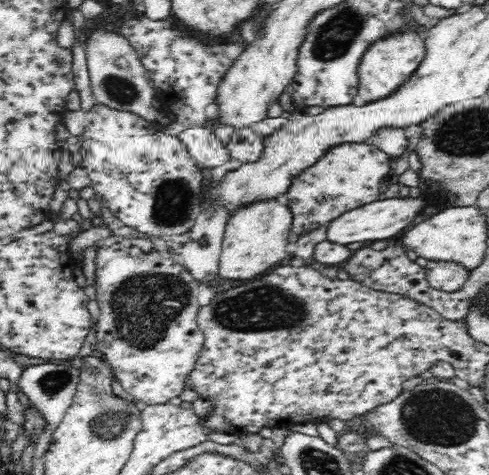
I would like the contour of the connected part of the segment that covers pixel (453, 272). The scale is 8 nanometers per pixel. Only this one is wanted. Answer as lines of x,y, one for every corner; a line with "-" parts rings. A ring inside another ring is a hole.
428,261
425,278
430,287
442,292
456,292
465,287
471,271
456,262

